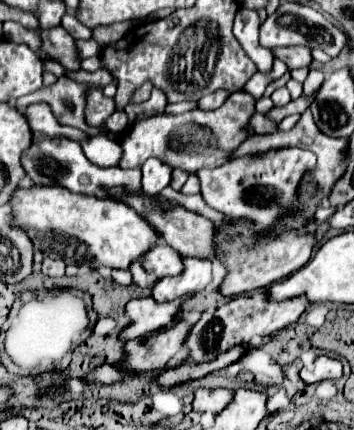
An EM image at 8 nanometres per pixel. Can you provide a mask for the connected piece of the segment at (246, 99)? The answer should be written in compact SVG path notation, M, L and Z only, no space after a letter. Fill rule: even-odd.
M238 90L232 92L226 102L216 110L190 110L178 116L156 114L144 122L138 122L120 136L120 146L124 148L122 168L140 168L148 158L158 158L172 168L180 168L188 174L196 174L204 166L222 166L230 160L236 148L250 136L250 120L256 114L256 100L252 94Z

